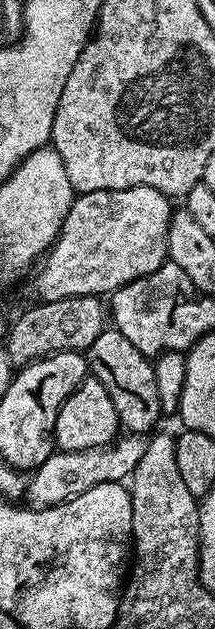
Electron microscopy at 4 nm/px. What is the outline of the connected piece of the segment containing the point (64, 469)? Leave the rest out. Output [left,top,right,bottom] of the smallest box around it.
[27,432,148,508]

